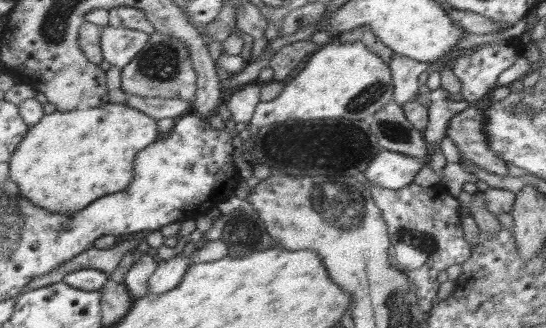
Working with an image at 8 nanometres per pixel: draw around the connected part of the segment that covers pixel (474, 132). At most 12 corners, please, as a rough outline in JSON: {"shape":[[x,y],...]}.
{"shape":[[465,108],[446,134],[469,159],[507,176],[510,164],[489,147],[483,109]]}

